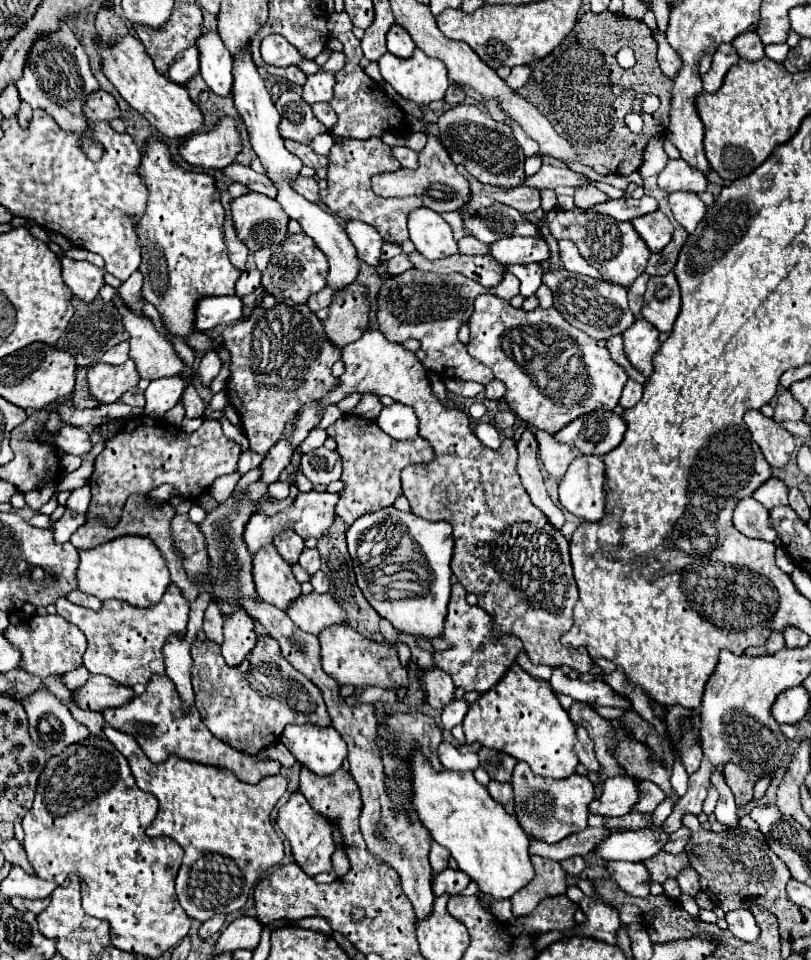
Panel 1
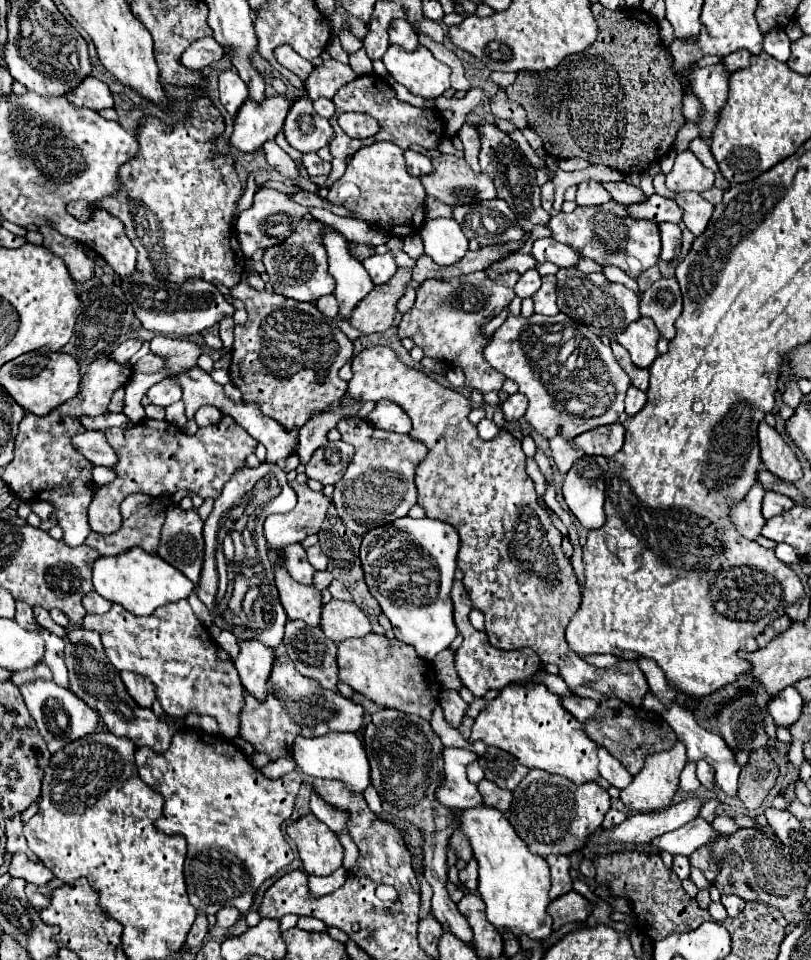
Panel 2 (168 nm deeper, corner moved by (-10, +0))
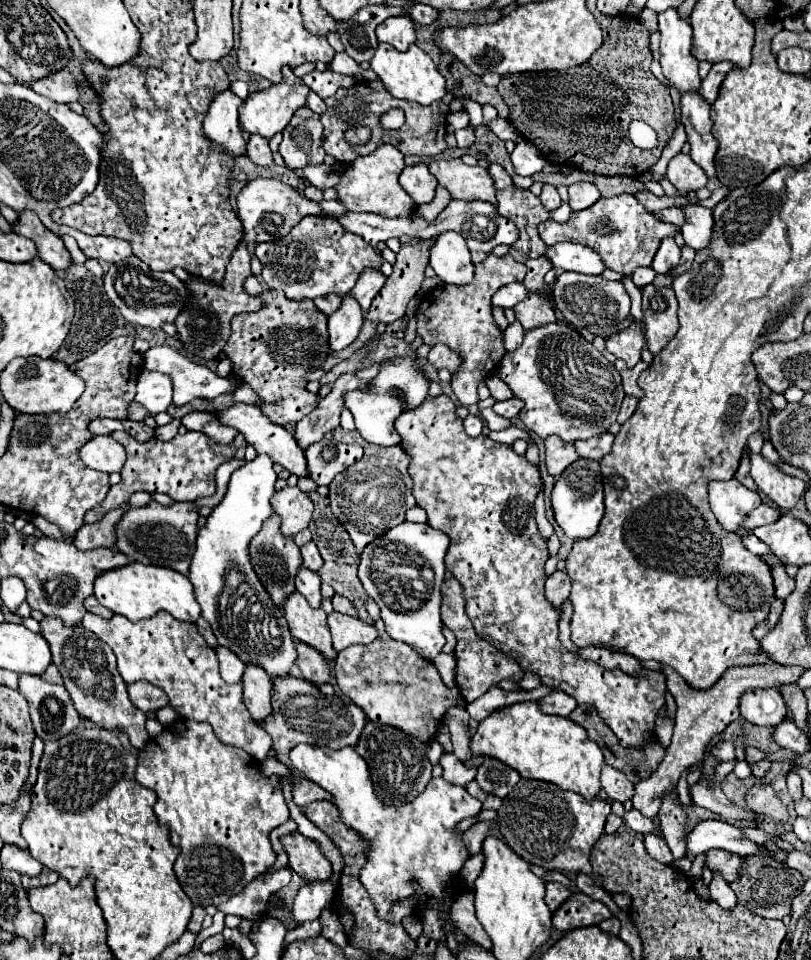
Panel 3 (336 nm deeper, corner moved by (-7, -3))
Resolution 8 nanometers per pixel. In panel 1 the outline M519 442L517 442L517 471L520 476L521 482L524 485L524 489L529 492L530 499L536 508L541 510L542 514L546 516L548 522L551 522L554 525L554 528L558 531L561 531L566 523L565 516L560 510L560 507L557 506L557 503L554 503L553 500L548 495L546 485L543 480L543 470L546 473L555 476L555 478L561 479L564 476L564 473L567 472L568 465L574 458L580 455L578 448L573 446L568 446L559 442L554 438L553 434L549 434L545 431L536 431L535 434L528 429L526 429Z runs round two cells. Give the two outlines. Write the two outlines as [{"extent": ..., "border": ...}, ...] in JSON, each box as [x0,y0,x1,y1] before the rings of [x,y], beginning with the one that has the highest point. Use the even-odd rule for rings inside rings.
[{"extent":[517,429,566,531],"border":[[[526,429],[517,442],[517,471],[524,489],[529,492],[530,499],[536,508],[541,510],[548,522],[561,531],[566,523],[565,516],[548,495],[543,480],[543,470],[538,457],[538,444],[535,434]]]},{"extent":[535,431,580,479],"border":[[[536,431],[535,438],[542,470],[545,470],[551,476],[555,476],[555,478],[561,479],[567,472],[570,462],[580,455],[578,448],[559,442],[553,434],[545,431]]]}]

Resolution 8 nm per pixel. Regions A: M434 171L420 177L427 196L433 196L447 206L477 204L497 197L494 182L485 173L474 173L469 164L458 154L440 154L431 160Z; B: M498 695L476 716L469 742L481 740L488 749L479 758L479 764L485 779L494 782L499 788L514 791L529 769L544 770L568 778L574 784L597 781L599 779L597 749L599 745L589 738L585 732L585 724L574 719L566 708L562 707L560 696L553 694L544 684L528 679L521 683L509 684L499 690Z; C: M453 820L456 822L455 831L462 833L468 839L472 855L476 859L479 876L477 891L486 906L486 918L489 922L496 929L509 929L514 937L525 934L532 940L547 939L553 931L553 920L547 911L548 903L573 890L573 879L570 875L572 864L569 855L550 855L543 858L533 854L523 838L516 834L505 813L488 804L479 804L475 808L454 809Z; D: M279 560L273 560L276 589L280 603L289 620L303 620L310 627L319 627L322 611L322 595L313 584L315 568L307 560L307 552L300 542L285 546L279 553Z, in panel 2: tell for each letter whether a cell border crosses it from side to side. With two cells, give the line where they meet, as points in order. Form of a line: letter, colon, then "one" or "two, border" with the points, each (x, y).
A: one
B: two, border (488, 747), (492, 745), (507, 751), (528, 769)
C: two, border (545, 858), (550, 873), (548, 897), (551, 900)
D: two, border (279, 559), (283, 567), (299, 583), (311, 585)

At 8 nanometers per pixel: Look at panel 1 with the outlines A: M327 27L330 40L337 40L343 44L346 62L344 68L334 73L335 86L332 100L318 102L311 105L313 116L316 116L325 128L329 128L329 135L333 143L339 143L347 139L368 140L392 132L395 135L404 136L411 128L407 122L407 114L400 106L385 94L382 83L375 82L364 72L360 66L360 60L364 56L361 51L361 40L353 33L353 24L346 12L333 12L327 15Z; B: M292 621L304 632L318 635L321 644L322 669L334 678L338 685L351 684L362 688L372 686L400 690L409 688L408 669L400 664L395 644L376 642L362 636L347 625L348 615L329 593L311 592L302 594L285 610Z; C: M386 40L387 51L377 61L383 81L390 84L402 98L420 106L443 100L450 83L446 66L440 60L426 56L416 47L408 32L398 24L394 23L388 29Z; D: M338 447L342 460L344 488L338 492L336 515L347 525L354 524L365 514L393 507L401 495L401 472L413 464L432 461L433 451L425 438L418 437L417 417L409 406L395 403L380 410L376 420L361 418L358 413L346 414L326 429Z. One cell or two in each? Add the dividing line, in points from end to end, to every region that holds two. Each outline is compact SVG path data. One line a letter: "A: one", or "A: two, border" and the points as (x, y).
A: two, border (329, 102), (329, 106), (336, 116), (336, 120), (331, 128)
B: two, border (346, 624), (335, 623), (326, 627), (318, 635)
C: two, border (416, 47), (405, 57), (399, 57), (394, 53), (386, 51)
D: two, border (375, 420), (375, 423), (382, 430), (393, 437), (398, 439), (417, 437)

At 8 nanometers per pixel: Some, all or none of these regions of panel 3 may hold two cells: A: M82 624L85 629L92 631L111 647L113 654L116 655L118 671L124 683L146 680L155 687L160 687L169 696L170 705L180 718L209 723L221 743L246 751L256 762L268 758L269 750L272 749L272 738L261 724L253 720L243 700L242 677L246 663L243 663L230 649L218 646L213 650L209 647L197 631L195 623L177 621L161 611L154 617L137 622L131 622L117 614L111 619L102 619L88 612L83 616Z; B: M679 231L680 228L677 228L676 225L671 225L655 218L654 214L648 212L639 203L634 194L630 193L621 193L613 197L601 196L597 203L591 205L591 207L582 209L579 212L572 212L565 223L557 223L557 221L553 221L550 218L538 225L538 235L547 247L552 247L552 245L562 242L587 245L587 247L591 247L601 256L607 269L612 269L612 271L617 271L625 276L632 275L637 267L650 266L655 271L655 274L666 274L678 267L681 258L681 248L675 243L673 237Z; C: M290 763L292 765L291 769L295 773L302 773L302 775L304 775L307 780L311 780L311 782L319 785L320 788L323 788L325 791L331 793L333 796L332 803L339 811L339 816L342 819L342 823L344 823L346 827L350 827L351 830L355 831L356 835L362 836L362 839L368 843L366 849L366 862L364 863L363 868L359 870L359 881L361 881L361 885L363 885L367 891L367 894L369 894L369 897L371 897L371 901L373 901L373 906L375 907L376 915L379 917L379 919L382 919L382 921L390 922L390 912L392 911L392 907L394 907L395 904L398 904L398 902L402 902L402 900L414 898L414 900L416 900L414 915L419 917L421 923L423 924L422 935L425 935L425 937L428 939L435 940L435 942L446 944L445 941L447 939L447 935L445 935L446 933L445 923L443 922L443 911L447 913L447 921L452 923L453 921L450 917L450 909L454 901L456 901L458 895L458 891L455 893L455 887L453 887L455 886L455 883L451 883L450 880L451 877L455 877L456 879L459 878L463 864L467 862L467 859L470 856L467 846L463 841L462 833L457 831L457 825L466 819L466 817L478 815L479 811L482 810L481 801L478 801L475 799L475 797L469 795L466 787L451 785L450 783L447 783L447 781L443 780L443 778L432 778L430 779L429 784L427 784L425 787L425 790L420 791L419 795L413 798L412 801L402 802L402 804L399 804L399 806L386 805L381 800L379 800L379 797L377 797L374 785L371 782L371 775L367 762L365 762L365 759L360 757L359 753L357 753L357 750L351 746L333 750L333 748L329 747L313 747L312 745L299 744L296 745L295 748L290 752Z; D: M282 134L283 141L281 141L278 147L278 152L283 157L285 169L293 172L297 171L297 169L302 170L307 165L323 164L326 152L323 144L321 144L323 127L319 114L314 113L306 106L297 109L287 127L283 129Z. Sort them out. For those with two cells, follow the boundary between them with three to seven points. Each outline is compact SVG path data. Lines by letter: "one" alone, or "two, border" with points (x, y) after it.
A: two, border (215, 650), (220, 675), (228, 683), (241, 682)
B: two, border (672, 237), (666, 237), (660, 243), (650, 266)
C: one
D: one

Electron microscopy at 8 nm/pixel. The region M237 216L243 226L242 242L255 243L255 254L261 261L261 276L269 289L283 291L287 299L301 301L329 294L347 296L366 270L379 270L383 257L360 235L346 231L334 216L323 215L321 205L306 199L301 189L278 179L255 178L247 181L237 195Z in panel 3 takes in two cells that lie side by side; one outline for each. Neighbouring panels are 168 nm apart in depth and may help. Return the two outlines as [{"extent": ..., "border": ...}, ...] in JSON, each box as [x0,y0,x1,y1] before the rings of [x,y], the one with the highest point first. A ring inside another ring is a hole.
[{"extent":[237,178,323,243],"border":[[[255,178],[247,181],[237,195],[237,216],[243,226],[242,242],[261,243],[282,239],[291,229],[307,216],[322,216],[323,209],[315,201],[306,199],[301,189],[282,183],[278,179]]]},{"extent":[255,216,383,301],"border":[[[307,216],[297,223],[288,235],[275,241],[256,243],[255,254],[261,261],[261,276],[269,289],[283,291],[287,299],[301,301],[329,294],[347,296],[355,282],[366,270],[379,270],[383,257],[360,235],[346,231],[334,216]]]}]

